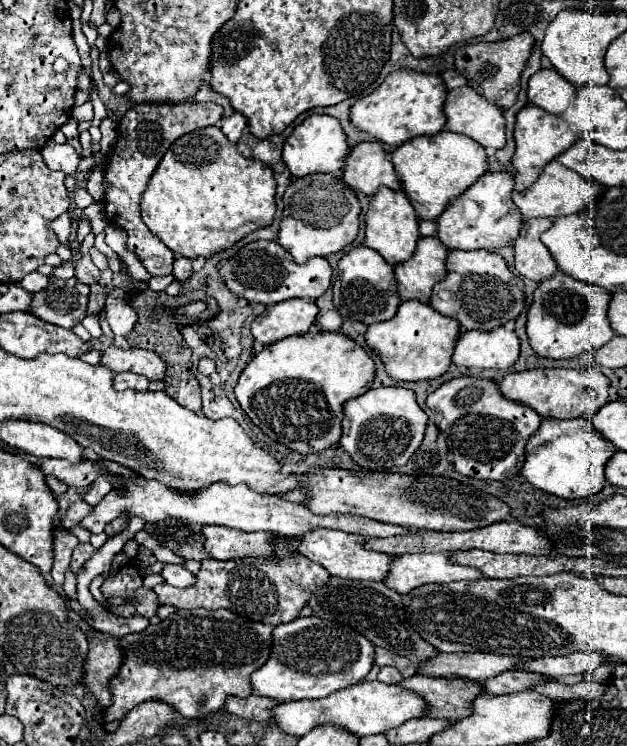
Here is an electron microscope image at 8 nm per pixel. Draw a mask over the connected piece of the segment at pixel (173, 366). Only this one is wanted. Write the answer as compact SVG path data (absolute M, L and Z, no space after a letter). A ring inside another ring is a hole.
M139 291L131 297L131 305L137 311L139 319L135 323L135 329L125 337L127 343L131 347L141 347L141 349L149 349L155 351L167 365L167 377L165 377L165 393L171 395L171 399L175 399L177 403L181 403L183 407L191 409L191 411L201 411L201 393L199 393L199 383L195 379L195 375L191 373L191 349L187 347L187 343L183 341L181 333L179 333L179 325L173 323L175 317L173 315L157 315L155 307L181 307L181 305L189 305L195 301L203 301L207 305L205 309L205 319L211 317L211 313L217 311L215 301L205 295L205 291L191 291L185 295L177 295L177 297L169 297L167 293L155 293L155 291Z

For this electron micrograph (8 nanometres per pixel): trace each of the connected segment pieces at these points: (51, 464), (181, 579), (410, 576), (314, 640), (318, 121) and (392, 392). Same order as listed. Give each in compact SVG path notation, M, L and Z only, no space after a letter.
M45 459L41 463L41 469L45 475L55 475L59 481L67 483L69 487L89 487L99 477L99 471L93 467L91 461L83 463L63 463L61 459Z
M165 565L165 569L161 571L161 575L165 577L165 581L173 587L191 587L195 583L195 575L189 573L185 567L181 565Z
M415 553L395 557L391 563L391 575L385 585L405 595L425 583L451 583L451 581L477 581L483 573L475 567L463 567L451 561L453 553Z
M319 617L293 619L273 631L271 659L253 673L253 691L275 701L327 697L365 679L375 663L375 647L355 629Z
M309 115L301 125L295 127L293 135L285 141L283 161L287 163L293 177L305 177L311 173L335 173L343 169L345 157L349 153L347 137L335 117L329 115Z
M373 387L361 397L355 397L343 407L343 435L339 445L351 459L367 471L391 471L403 467L423 441L427 415L417 405L415 393L405 387Z

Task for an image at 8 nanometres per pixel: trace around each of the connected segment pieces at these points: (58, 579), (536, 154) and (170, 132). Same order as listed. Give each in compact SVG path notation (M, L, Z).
M57 527L55 531L55 545L53 545L53 555L55 555L55 561L53 561L53 569L51 569L51 575L53 575L53 587L55 591L59 591L65 599L65 591L63 591L63 579L65 579L65 571L71 563L71 551L77 547L77 537L69 535L67 531L63 531L63 527Z
M525 105L519 115L517 115L517 123L515 123L515 155L513 155L513 167L515 167L515 191L523 191L527 189L531 183L535 183L535 179L539 179L539 171L543 171L543 167L553 161L557 155L561 155L563 151L567 151L567 147L571 147L577 139L575 131L567 125L567 121L563 117L551 115L535 105Z
M197 101L165 103L165 105L141 103L141 105L131 107L117 125L119 139L117 139L117 145L115 145L109 161L107 161L107 175L105 175L111 181L111 189L105 195L105 215L111 225L127 231L127 249L139 257L143 267L153 277L169 275L173 269L175 257L167 247L163 247L163 243L143 223L141 213L139 213L141 195L143 195L153 171L161 163L165 151L169 149L169 145L175 139L179 139L185 133L215 125L221 117L223 117L223 107L219 107L215 103L197 103Z

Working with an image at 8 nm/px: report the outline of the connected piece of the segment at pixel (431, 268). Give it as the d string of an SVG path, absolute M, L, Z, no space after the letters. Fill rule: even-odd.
M421 237L417 251L405 263L395 265L397 289L403 301L417 299L429 303L433 285L445 279L449 249L437 237Z

